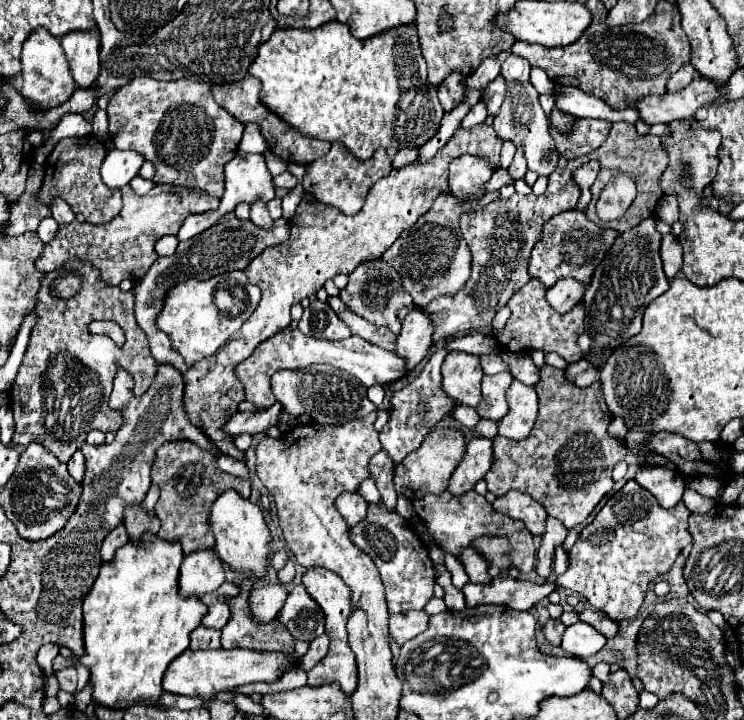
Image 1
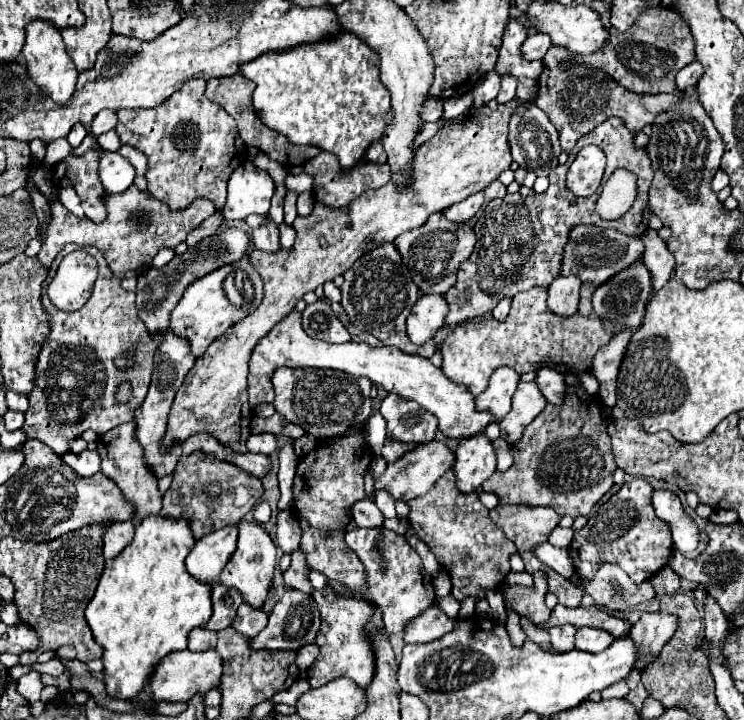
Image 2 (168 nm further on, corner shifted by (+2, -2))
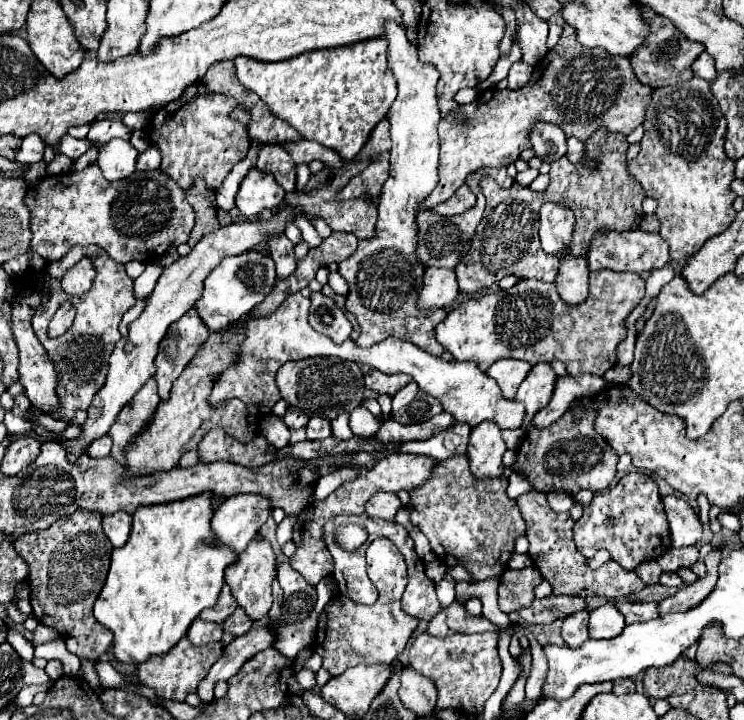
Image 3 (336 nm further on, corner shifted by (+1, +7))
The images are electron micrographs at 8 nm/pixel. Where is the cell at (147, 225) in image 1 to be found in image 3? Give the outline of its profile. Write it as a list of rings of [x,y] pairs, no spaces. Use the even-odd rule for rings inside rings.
[[[90,164],[90,168],[84,168],[82,172],[46,176],[38,188],[28,190],[26,206],[32,212],[32,248],[48,262],[60,260],[74,244],[98,244],[112,256],[112,260],[120,264],[128,264],[132,260],[150,262],[160,258],[170,246],[180,246],[188,242],[194,226],[194,210],[186,202],[184,192],[160,170],[146,172],[144,176],[132,176],[120,182],[108,182],[102,176],[98,164]]]

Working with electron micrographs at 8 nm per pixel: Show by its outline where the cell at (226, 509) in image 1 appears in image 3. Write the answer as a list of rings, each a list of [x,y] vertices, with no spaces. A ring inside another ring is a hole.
[[[260,534],[254,536],[254,540],[238,556],[238,560],[226,568],[224,576],[226,576],[226,584],[230,586],[238,606],[242,606],[252,620],[258,620],[258,618],[268,614],[268,610],[272,606],[272,588],[270,588],[270,584],[272,584],[272,578],[276,576],[276,556],[270,548],[270,542],[264,536],[260,536]]]

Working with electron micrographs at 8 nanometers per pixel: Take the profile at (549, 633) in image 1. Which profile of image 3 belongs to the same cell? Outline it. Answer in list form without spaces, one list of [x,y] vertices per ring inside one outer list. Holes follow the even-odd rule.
[[[578,612],[562,620],[562,638],[570,648],[580,646],[588,638],[586,620],[588,620],[588,612]]]

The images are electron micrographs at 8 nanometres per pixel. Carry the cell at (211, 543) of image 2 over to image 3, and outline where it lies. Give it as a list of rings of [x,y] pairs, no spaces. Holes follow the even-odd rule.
[[[258,494],[230,496],[212,516],[212,536],[218,546],[240,554],[266,522],[270,502]]]

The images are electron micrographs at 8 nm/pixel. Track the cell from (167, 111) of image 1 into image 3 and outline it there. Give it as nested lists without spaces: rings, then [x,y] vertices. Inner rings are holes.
[[[196,82],[194,96],[168,116],[168,120],[162,124],[162,134],[150,134],[150,140],[162,154],[160,170],[170,176],[184,192],[194,184],[196,178],[202,178],[206,186],[216,192],[234,164],[246,158],[250,148],[246,126],[230,116],[236,106],[238,102],[234,98],[212,94],[202,82]]]

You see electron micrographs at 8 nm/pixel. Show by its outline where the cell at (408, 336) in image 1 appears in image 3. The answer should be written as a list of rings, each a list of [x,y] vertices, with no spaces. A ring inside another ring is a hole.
[[[430,268],[424,272],[424,284],[418,298],[418,310],[448,308],[458,296],[458,284],[454,270]]]

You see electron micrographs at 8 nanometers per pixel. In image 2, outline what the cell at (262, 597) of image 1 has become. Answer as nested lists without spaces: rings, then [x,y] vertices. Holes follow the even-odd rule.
[[[241,605],[231,623],[231,627],[245,637],[255,637],[265,625],[267,625],[267,613],[261,609],[251,609],[249,605]]]

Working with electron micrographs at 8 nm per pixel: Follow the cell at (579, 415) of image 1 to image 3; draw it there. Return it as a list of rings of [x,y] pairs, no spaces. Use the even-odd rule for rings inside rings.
[[[568,410],[566,416],[546,428],[530,426],[526,436],[522,438],[516,462],[510,466],[510,470],[522,474],[534,490],[544,494],[562,490],[574,496],[578,490],[584,488],[592,492],[608,488],[616,474],[618,454],[594,430],[594,420],[596,410],[584,410],[582,418],[576,418],[576,414]]]

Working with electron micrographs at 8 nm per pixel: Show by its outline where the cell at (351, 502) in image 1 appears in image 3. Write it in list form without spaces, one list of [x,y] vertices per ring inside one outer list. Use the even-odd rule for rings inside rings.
[[[376,492],[368,502],[366,502],[366,514],[382,520],[394,520],[394,514],[400,508],[400,500],[392,492]]]

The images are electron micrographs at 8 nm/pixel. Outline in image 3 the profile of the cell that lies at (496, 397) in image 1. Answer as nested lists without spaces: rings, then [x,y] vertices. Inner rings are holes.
[[[502,358],[498,362],[494,362],[490,368],[488,368],[488,376],[494,378],[502,390],[502,396],[506,400],[512,400],[516,396],[516,390],[520,386],[520,382],[526,378],[528,370],[532,366],[524,360],[514,360],[514,358]]]

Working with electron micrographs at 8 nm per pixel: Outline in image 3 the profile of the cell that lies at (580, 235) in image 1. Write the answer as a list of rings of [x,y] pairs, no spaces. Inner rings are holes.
[[[636,228],[636,230],[626,230],[626,232],[606,232],[606,230],[602,232],[602,230],[598,230],[592,236],[586,260],[588,260],[590,272],[608,268],[614,272],[642,274],[642,272],[650,272],[654,268],[666,266],[670,262],[670,256],[668,256],[666,240],[662,240],[660,234],[650,234],[650,232],[644,232],[642,228]]]

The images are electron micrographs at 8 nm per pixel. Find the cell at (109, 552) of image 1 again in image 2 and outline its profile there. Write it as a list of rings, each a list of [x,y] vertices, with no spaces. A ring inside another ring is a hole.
[[[127,521],[127,523],[111,523],[105,529],[105,535],[103,535],[103,541],[105,541],[103,555],[105,555],[105,559],[117,557],[131,543],[133,531],[135,531],[135,525],[131,521]]]

